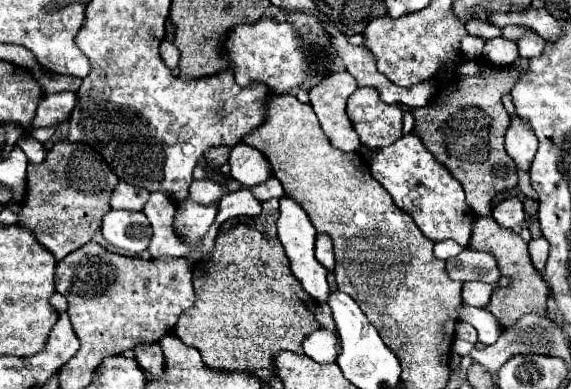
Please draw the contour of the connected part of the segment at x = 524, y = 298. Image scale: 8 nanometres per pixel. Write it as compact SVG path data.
M491 216L489 218L477 218L475 224L473 224L473 234L471 234L469 248L493 252L493 256L497 258L501 274L511 278L509 286L505 286L505 288L499 286L499 288L493 290L491 302L487 306L487 310L497 316L497 320L503 328L513 326L517 322L517 318L521 318L527 312L539 312L539 314L547 312L547 286L531 264L527 242L517 232L499 226Z

